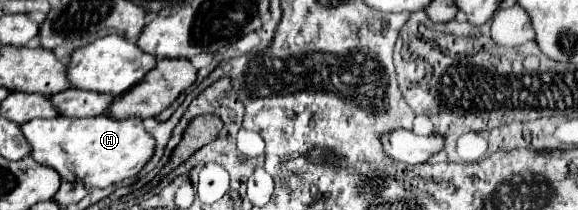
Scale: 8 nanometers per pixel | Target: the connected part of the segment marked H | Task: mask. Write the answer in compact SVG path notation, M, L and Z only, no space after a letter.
M108 115L90 119L32 119L22 125L32 145L32 159L58 171L64 181L82 181L86 187L108 187L140 173L156 149L154 137L144 129L142 119L114 119Z

